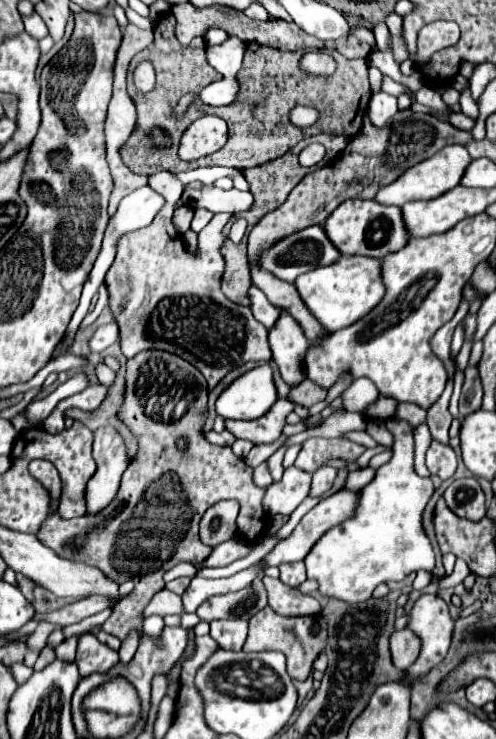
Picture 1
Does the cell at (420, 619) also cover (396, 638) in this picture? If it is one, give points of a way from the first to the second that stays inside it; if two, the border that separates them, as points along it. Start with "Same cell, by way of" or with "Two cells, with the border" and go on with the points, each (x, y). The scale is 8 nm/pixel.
Two cells, with the border (406, 670), (417, 661), (422, 649), (419, 636), (416, 636), (416, 633), (413, 633), (408, 627)

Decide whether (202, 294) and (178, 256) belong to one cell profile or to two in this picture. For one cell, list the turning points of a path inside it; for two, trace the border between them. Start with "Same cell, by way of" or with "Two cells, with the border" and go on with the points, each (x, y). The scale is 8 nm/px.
Same cell, by way of (194, 275)

